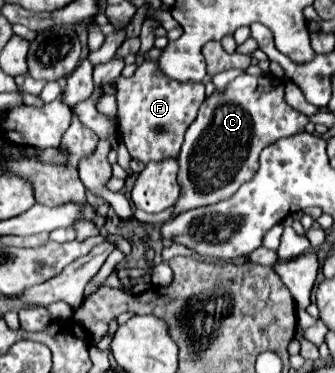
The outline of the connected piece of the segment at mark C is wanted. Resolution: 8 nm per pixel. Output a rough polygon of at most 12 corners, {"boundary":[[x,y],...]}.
{"boundary":[[238,76],[200,106],[174,214],[232,196],[260,152],[304,132],[276,76]]}

